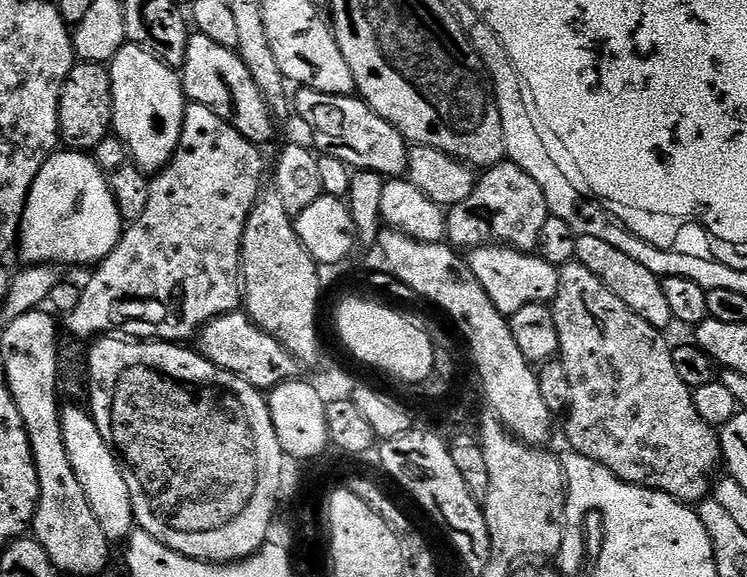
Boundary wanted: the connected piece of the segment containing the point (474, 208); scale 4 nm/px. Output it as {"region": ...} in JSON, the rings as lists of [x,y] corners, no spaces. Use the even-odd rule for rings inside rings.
{"region":[[[511,162],[495,164],[477,179],[470,198],[466,198],[466,202],[458,202],[458,206],[448,212],[447,239],[460,250],[503,244],[531,253],[540,247],[542,226],[546,226],[549,215],[542,186],[538,186],[526,170]]]}

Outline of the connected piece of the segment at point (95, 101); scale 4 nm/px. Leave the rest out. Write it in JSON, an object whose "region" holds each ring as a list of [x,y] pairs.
{"region":[[[77,62],[62,86],[60,139],[68,150],[95,150],[112,132],[112,74],[103,63]]]}

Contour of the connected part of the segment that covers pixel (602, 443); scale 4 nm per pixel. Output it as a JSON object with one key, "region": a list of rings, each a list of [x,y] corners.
{"region":[[[578,262],[563,265],[560,268],[560,289],[556,295],[552,313],[554,322],[558,326],[558,338],[560,339],[558,356],[564,361],[572,391],[572,406],[566,413],[566,419],[568,419],[567,447],[573,452],[606,466],[606,470],[610,470],[618,479],[627,484],[665,492],[675,500],[680,500],[689,506],[699,505],[700,501],[709,499],[714,488],[714,477],[717,475],[717,473],[715,474],[716,467],[721,467],[722,464],[720,437],[717,429],[711,428],[704,422],[702,414],[698,414],[698,410],[694,408],[693,389],[688,388],[686,382],[682,382],[682,378],[678,378],[678,370],[674,366],[672,357],[673,345],[668,344],[667,338],[664,337],[667,335],[661,329],[650,326],[650,322],[646,322],[646,318],[638,318],[638,314],[634,314],[634,310],[630,310],[630,306],[626,306],[626,302],[622,302],[622,298],[618,298],[618,294],[610,291],[600,279],[594,274],[590,274],[590,270],[586,270],[586,266],[582,266]]]}

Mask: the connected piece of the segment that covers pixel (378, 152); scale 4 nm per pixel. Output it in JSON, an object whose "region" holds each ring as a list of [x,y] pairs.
{"region":[[[300,88],[294,96],[294,108],[312,127],[315,147],[330,158],[346,162],[349,168],[361,172],[376,172],[385,178],[400,178],[408,171],[410,145],[404,136],[386,118],[382,118],[365,100],[351,96],[322,94],[309,88]]]}

